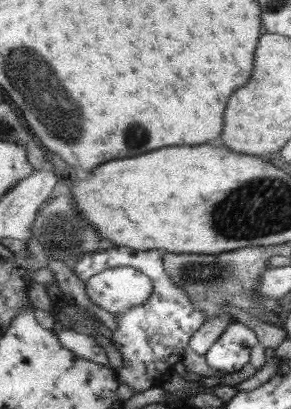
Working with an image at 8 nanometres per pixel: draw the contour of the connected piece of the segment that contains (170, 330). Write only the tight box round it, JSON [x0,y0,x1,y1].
[71,247,206,393]

